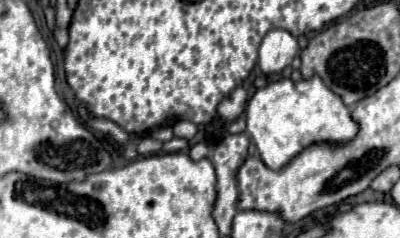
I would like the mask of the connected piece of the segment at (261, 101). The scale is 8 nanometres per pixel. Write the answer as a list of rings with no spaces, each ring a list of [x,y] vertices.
[[[318,75],[300,81],[278,79],[266,87],[260,87],[246,105],[246,123],[246,133],[256,143],[260,159],[270,169],[282,169],[292,157],[314,141],[342,143],[352,139],[358,131],[348,107],[324,85]]]

